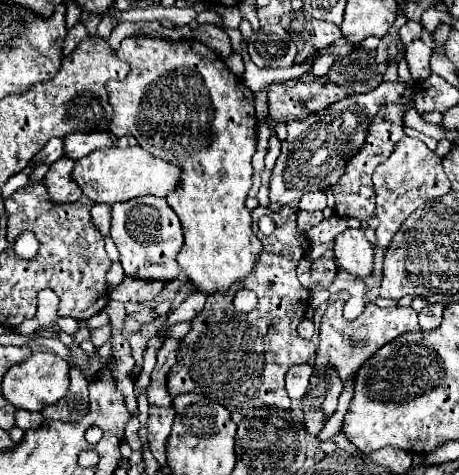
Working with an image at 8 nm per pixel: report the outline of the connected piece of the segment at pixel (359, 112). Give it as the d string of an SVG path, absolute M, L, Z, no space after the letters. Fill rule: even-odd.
M382 81L370 93L364 95L348 95L320 113L312 113L306 119L290 119L286 123L288 137L282 141L282 153L270 175L270 201L278 205L290 205L304 195L308 185L316 185L320 191L334 187L344 175L346 163L360 151L366 141L368 127L380 107L396 101L408 87L400 81L386 83Z

